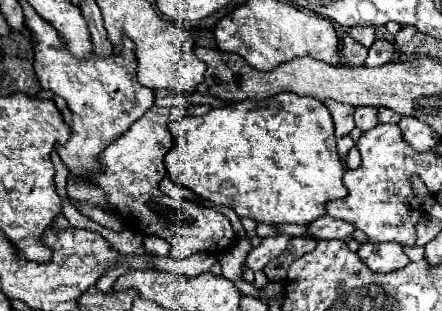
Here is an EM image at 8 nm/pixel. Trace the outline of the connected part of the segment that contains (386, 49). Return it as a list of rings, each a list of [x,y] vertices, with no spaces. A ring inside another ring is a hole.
[[[376,40],[368,50],[366,66],[382,66],[390,62],[392,56],[394,56],[394,44],[388,40]]]

